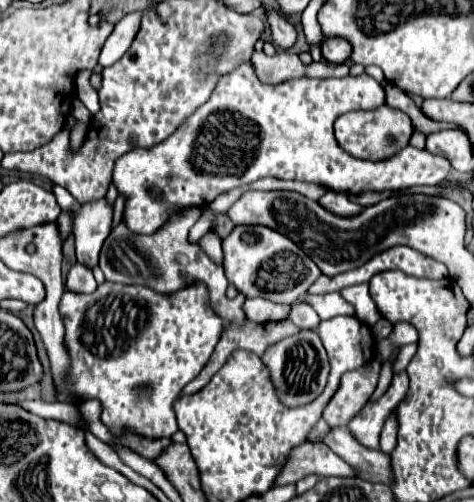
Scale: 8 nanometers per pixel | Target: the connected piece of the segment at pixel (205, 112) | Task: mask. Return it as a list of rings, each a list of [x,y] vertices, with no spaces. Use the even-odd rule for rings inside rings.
[[[250,60],[242,62],[236,70],[220,76],[208,102],[190,114],[170,138],[150,148],[134,148],[116,160],[114,184],[126,196],[124,220],[132,232],[152,234],[166,222],[172,208],[206,206],[220,194],[264,176],[314,182],[344,194],[440,184],[452,170],[444,156],[406,146],[394,156],[374,162],[354,158],[338,144],[334,136],[338,116],[384,104],[384,88],[368,74],[266,84],[256,76]],[[154,190],[162,192],[162,202],[152,196]]]

